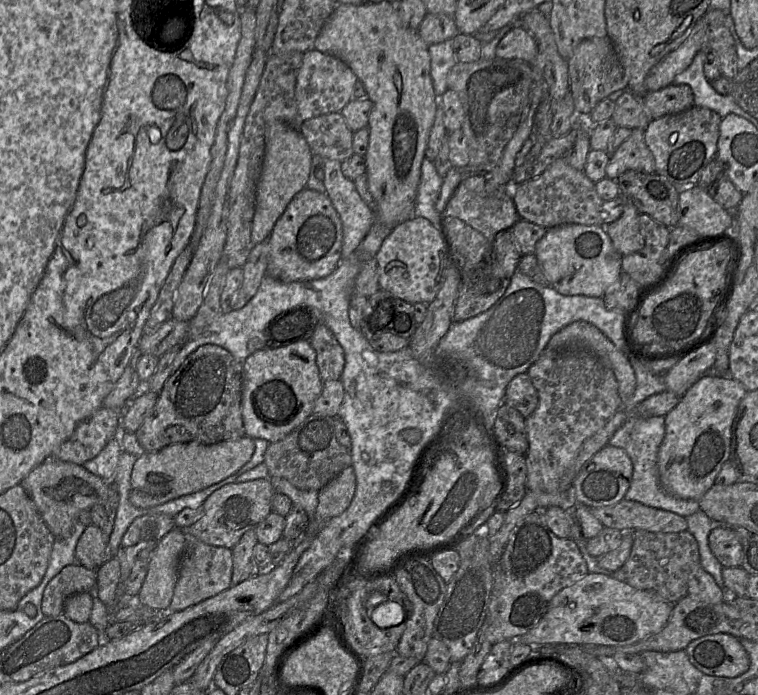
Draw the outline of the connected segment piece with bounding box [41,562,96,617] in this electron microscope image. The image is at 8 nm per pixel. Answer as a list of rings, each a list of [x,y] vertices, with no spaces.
[[[75,562],[65,566],[46,586],[41,610],[46,617],[64,613],[67,597],[81,592],[90,592],[96,584],[96,572]]]

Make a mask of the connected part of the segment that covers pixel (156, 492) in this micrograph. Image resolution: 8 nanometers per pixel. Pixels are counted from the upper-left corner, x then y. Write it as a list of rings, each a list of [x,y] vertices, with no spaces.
[[[244,436],[213,445],[193,441],[172,444],[156,452],[146,452],[134,463],[129,501],[137,508],[151,508],[201,491],[236,473],[251,459],[254,450],[253,439]]]

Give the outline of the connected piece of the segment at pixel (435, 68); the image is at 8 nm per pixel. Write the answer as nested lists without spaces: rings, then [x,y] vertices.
[[[453,39],[446,40],[441,43],[432,44],[428,47],[431,62],[431,79],[437,98],[441,98],[448,89],[446,78],[449,71],[457,60],[453,51]]]

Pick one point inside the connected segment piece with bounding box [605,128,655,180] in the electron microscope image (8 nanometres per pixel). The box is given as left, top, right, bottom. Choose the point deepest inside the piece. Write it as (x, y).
(633, 154)

